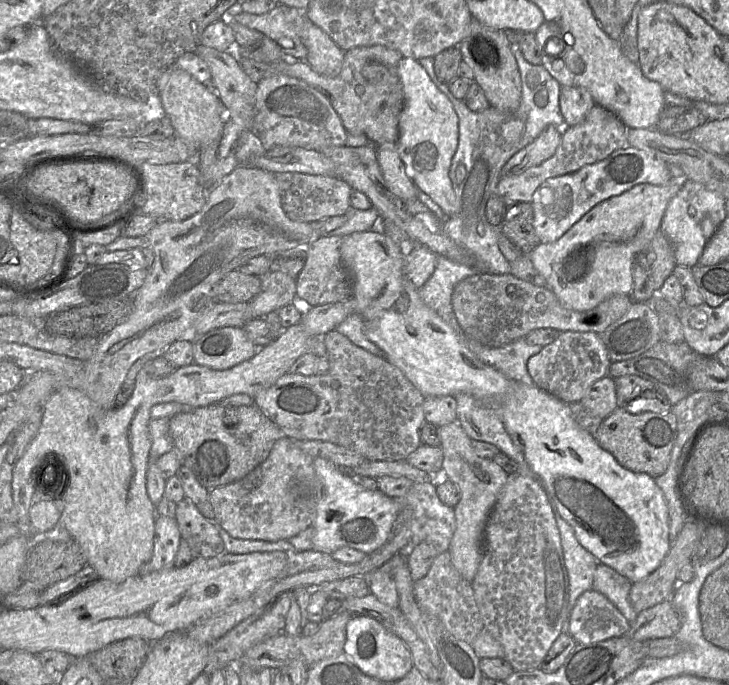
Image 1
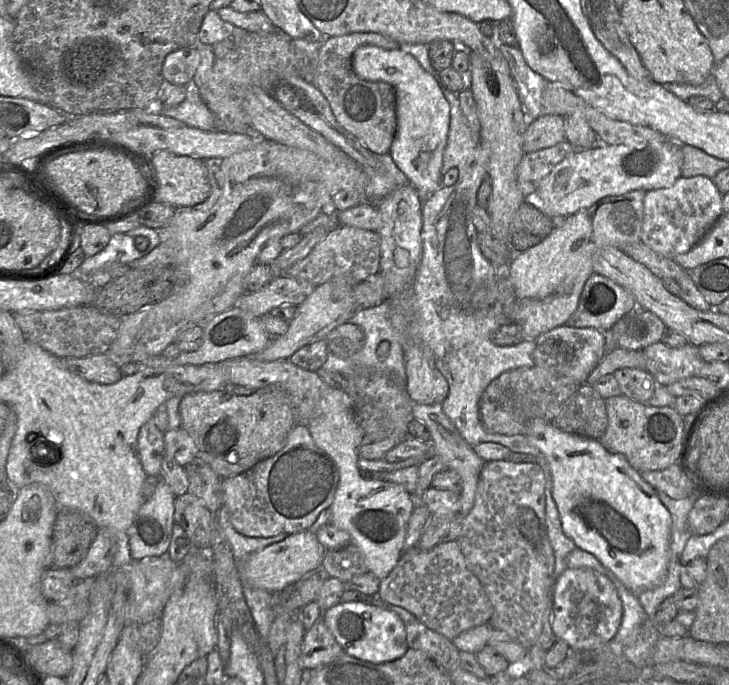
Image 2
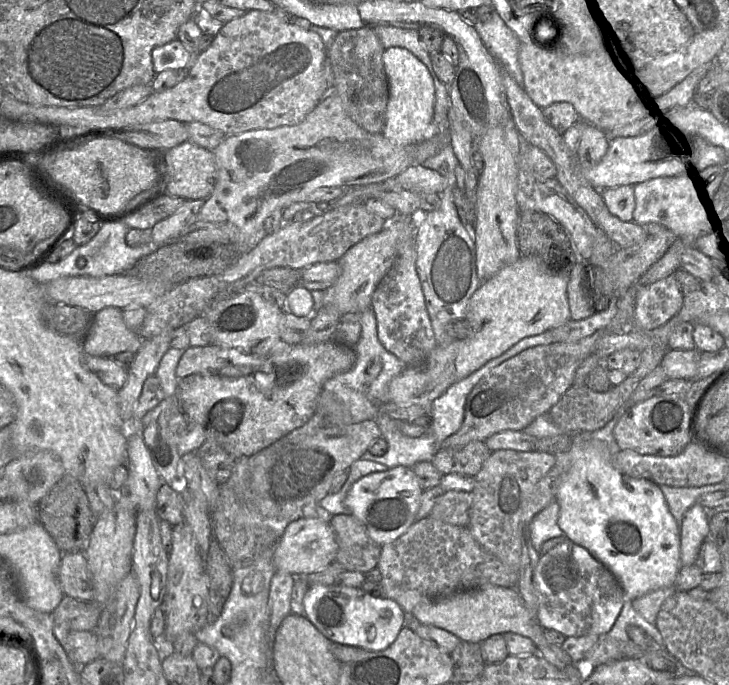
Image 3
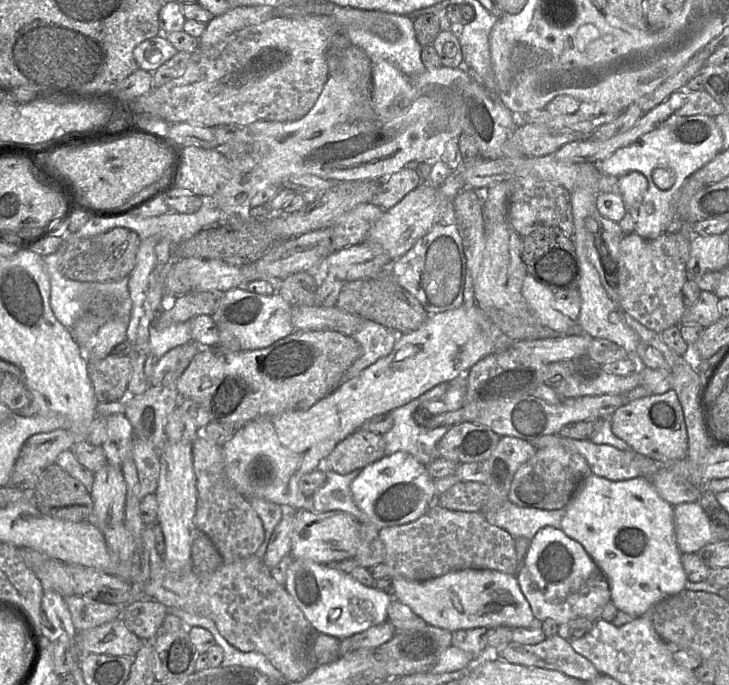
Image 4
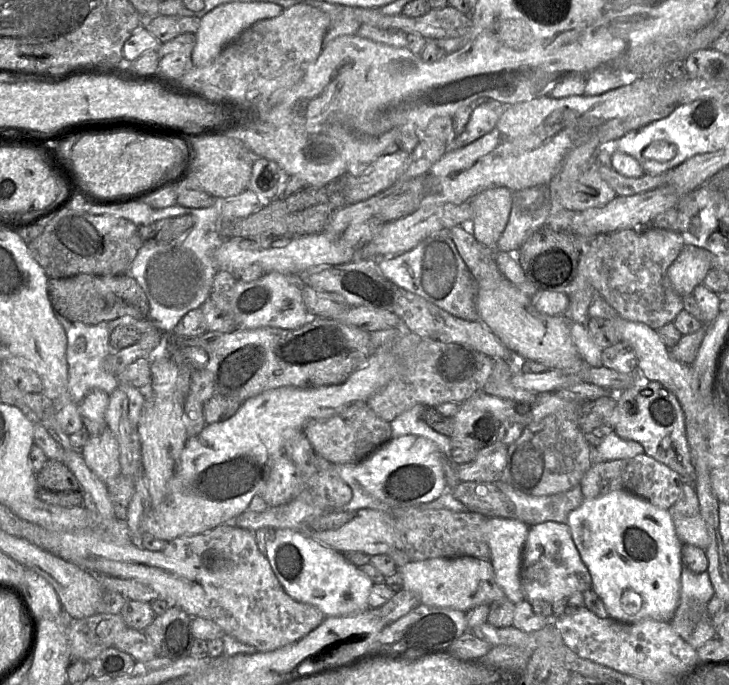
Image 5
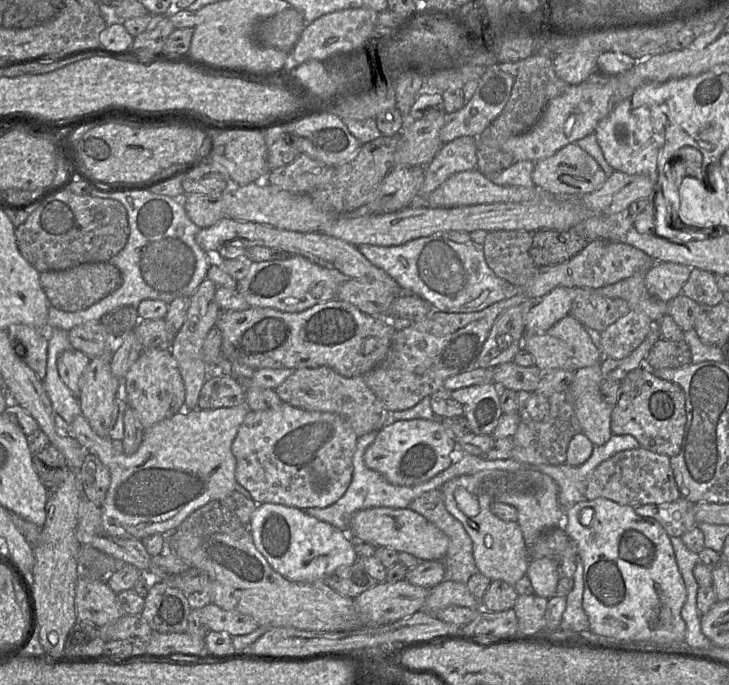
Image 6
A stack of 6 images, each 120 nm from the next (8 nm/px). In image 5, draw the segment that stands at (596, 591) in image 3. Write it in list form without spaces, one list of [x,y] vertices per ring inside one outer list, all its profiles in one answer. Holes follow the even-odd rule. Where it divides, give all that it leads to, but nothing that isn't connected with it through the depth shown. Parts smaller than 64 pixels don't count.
[[[554,521],[529,528],[522,552],[520,578],[528,601],[543,600],[553,604],[592,588],[591,574],[573,542],[568,525]]]

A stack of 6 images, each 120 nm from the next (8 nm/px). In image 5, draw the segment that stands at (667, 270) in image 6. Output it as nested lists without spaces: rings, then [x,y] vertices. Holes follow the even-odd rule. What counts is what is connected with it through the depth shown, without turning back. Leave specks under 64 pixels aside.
[[[686,245],[670,265],[668,278],[681,297],[691,294],[694,288],[703,282],[704,277],[713,268],[712,254],[704,248]]]

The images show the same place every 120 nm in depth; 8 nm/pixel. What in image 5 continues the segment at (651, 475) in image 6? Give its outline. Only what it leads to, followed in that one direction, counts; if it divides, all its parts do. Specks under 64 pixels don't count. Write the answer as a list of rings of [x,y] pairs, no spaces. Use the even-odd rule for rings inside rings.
[[[645,453],[632,458],[594,463],[580,482],[584,499],[594,499],[612,491],[624,491],[662,509],[669,509],[676,502],[682,486],[683,480],[676,471]]]

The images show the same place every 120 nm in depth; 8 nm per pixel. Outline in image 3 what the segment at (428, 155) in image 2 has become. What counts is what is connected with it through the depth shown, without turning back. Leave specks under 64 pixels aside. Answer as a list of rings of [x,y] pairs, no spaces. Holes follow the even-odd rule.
[[[391,47],[383,54],[389,99],[383,132],[388,140],[397,145],[418,143],[433,121],[435,111],[435,85],[432,74],[413,53],[405,48]]]

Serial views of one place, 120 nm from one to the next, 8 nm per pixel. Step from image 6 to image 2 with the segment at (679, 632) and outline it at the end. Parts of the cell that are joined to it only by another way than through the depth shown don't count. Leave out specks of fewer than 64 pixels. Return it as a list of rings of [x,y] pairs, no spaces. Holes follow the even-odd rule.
[[[535,420],[525,434],[529,441],[537,448],[538,453],[548,462],[553,479],[553,498],[558,508],[562,530],[565,535],[573,540],[577,547],[594,555],[605,568],[611,571],[632,592],[640,593],[643,590],[648,590],[661,585],[667,576],[671,516],[667,508],[659,499],[656,490],[630,465],[624,455],[609,451],[605,448],[600,439],[564,432],[555,427],[551,421],[545,420]]]

